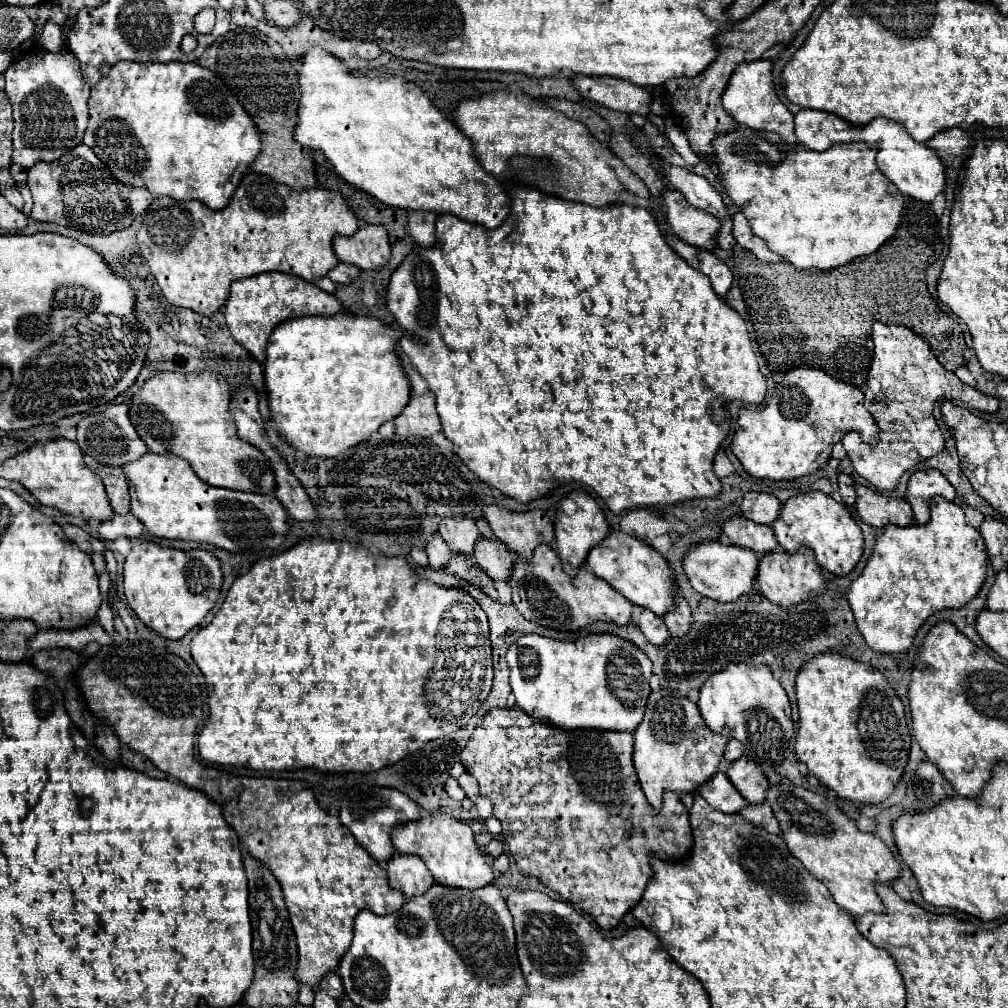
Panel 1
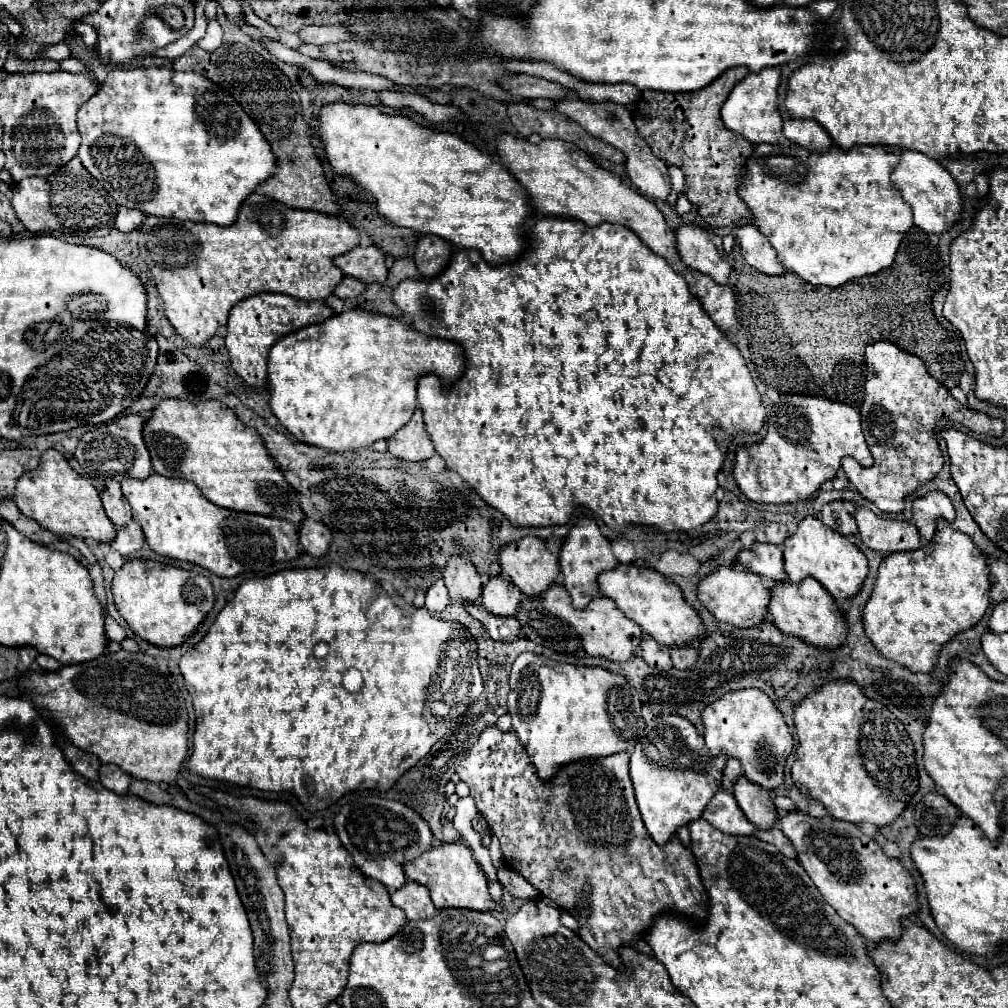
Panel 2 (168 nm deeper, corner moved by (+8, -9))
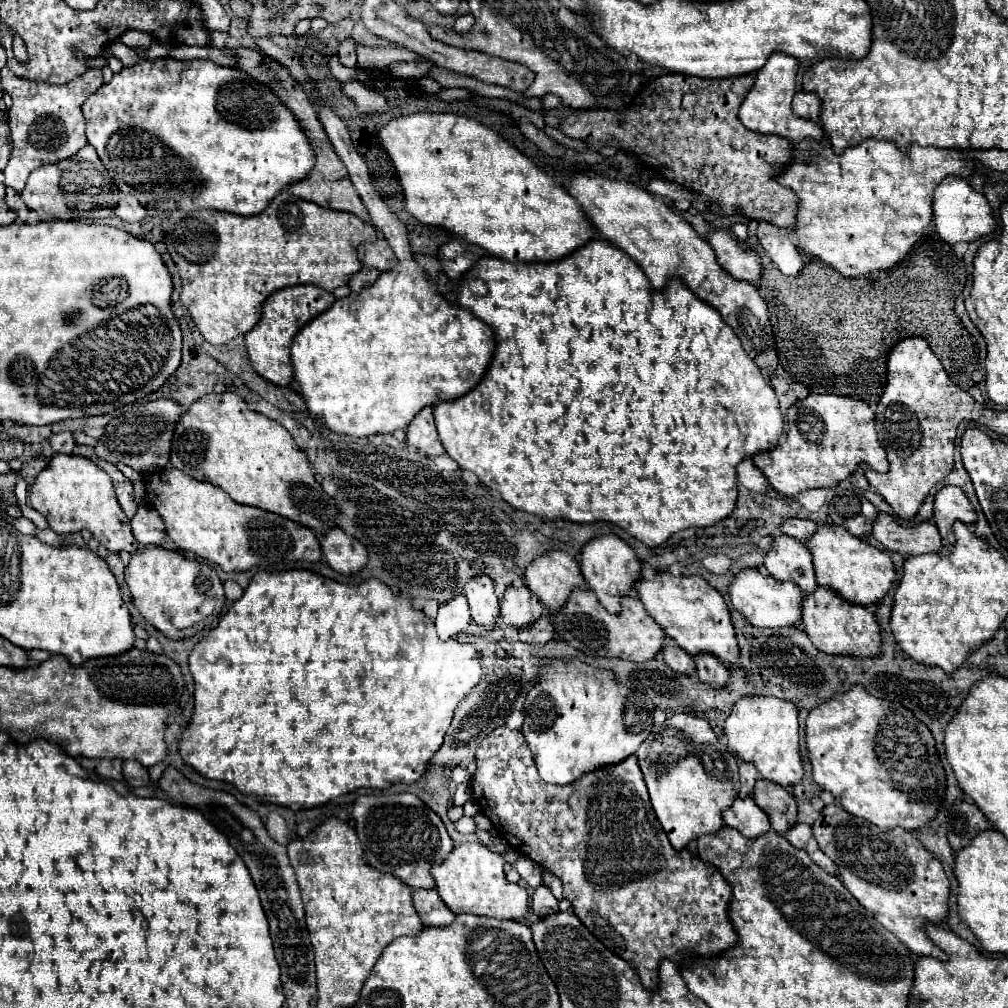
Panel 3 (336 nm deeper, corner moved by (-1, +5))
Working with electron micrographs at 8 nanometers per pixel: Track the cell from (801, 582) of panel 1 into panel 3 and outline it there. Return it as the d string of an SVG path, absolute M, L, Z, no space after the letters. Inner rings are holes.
M818 586L814 594L804 596L802 600L802 628L810 636L812 644L826 654L844 654L844 656L868 656L876 658L882 654L880 630L872 610L864 606L850 604L836 596L832 590Z

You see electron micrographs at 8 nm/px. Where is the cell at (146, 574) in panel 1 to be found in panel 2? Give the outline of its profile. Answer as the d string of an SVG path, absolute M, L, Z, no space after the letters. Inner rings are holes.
M129 558L121 570L115 572L111 590L115 606L133 634L159 648L183 644L185 638L197 630L215 602L213 586L203 574L175 566L153 568L153 560L139 558Z

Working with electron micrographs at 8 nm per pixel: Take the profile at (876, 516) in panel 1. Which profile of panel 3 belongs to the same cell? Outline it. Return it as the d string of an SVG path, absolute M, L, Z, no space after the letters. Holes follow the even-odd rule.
M878 514L874 520L872 536L890 552L902 556L918 556L926 552L938 552L942 548L942 538L932 522L922 522L916 528L900 526L892 516Z

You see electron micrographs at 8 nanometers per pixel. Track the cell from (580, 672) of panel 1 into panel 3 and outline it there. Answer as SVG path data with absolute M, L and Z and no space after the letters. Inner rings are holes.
M542 660L542 678L532 686L526 704L524 704L524 726L522 734L526 744L534 756L538 772L544 782L550 784L572 784L582 778L590 770L598 770L602 766L612 766L614 762L622 762L628 756L636 754L638 746L646 740L652 730L652 712L654 704L650 698L644 702L644 694L634 694L626 686L618 686L612 680L610 672L594 670L578 660Z

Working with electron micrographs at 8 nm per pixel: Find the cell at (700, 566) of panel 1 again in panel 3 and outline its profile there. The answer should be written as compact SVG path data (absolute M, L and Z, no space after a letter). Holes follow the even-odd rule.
M748 568L742 570L734 582L730 584L730 598L734 608L748 618L752 626L758 628L782 628L782 626L798 626L804 592L794 586L794 582L780 582L772 576L764 576L760 570Z

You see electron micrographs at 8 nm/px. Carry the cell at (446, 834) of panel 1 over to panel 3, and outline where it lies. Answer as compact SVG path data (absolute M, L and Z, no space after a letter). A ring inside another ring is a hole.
M480 842L460 844L452 850L444 864L432 866L432 876L436 880L436 890L442 902L454 914L478 914L498 920L520 920L528 916L528 894L522 886L510 884L504 874L504 864L514 862L518 854L512 850L506 856L490 852Z

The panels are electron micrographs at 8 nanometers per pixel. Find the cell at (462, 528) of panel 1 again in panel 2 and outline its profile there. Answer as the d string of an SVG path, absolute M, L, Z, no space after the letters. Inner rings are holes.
M461 552L453 554L445 564L443 576L445 576L445 586L451 594L451 600L479 602L483 584L481 584L477 570L473 568L473 564L469 564L467 556L461 556Z

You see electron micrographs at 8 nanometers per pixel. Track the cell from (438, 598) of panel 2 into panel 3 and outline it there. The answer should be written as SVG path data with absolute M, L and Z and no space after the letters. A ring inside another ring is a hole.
M458 594L454 600L440 606L436 616L438 638L442 640L456 638L458 634L466 632L470 624L472 624L472 616L470 616L470 608L464 594Z

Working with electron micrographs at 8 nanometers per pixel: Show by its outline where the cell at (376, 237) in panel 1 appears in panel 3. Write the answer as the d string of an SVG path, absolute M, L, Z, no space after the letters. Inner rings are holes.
M378 238L376 242L364 242L358 248L358 258L364 266L368 268L376 268L380 272L392 270L396 266L396 256L392 252L392 248L388 246L388 242L384 238Z

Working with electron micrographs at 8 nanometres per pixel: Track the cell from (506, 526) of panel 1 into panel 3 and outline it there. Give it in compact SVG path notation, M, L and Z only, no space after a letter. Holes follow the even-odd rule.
M554 550L536 558L526 568L526 582L550 614L556 614L576 588L586 588L586 580L574 556Z

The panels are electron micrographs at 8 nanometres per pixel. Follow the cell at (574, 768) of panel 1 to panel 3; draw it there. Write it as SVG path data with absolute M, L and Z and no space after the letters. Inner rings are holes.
M496 728L476 750L478 770L472 776L472 798L492 820L498 834L536 864L552 870L564 884L564 896L582 924L622 960L630 962L648 990L658 990L658 968L662 960L684 966L688 958L714 958L738 944L738 934L728 918L730 884L688 850L674 850L652 810L648 790L634 756L620 764L590 772L568 786L546 784L538 776L534 758L520 730ZM590 834L590 838L582 838ZM590 854L590 874L586 874Z

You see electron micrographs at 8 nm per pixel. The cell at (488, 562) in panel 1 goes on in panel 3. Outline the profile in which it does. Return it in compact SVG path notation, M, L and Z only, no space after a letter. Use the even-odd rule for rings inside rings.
M506 588L504 600L500 604L500 616L506 626L526 628L542 616L542 602L528 588Z

